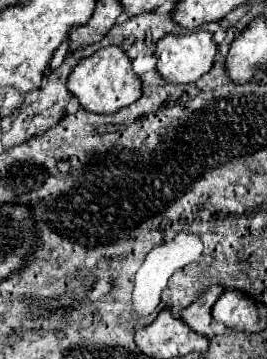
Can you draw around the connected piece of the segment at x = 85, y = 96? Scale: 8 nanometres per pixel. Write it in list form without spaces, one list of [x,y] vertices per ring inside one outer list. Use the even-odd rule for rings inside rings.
[[[109,45],[105,49],[95,51],[91,57],[79,61],[73,73],[67,79],[67,89],[75,95],[85,111],[111,115],[119,109],[135,103],[141,97],[141,79],[133,73],[131,61],[123,49]]]

